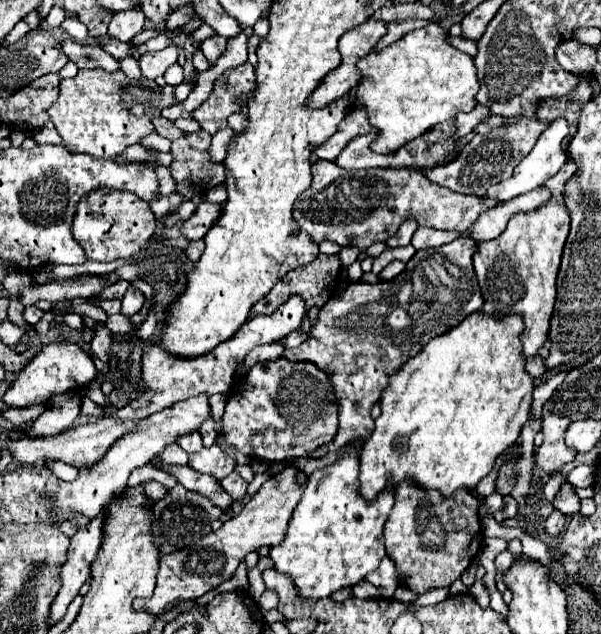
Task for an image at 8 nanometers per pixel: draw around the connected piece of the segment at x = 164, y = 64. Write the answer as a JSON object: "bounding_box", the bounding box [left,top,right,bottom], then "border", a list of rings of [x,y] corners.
{"bounding_box":[140,45,178,79],"border":[[[170,45],[162,51],[156,53],[146,53],[140,57],[140,71],[146,79],[156,79],[160,75],[164,75],[164,71],[176,63],[178,57],[178,47]]]}

